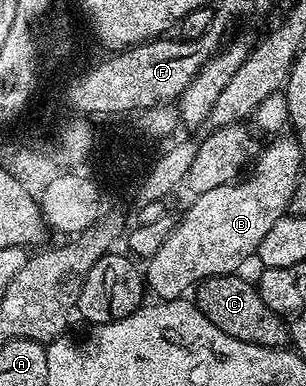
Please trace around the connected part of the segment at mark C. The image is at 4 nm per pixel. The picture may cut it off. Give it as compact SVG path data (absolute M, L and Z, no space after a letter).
M243 275L211 276L201 280L194 289L194 303L198 310L222 334L230 334L230 338L238 338L238 342L246 342L263 348L283 348L289 343L288 327L266 302L262 302L262 294L255 283L243 280Z

